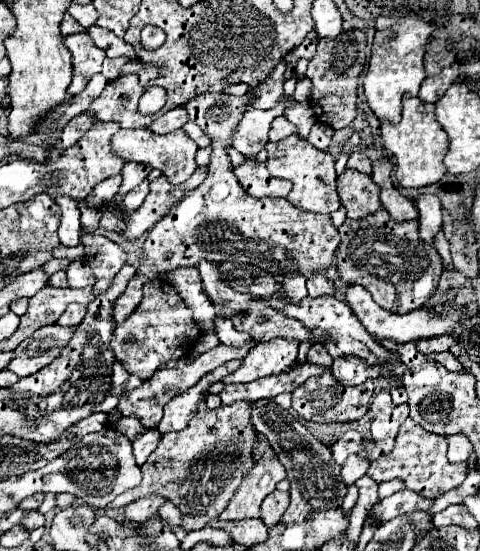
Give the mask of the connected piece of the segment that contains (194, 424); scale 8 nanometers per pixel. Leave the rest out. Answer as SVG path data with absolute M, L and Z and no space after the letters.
M202 396L200 408L190 424L180 432L164 434L158 448L148 456L142 466L142 484L120 494L108 510L122 508L146 494L160 494L184 510L182 528L186 532L204 528L210 518L220 516L220 512L230 504L242 478L254 466L252 452L258 444L258 432L250 420L252 406L252 402L234 402L210 410L206 406L206 396Z

